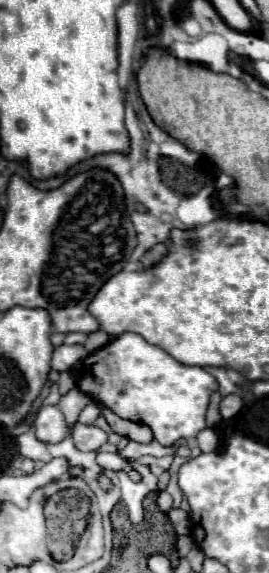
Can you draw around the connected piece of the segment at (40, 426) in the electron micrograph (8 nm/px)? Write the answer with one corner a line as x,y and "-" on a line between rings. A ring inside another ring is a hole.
48,405
38,411
36,421
34,421
34,431
36,431
36,437
44,443
58,443
72,429
66,425
62,411
54,405

